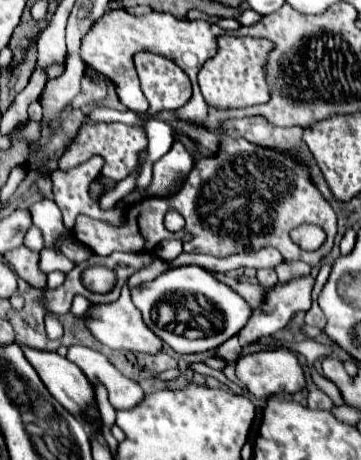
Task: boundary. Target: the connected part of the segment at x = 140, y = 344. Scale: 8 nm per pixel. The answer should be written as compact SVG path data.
M127 282L124 284L121 296L113 304L95 304L91 308L89 318L85 320L91 334L105 346L115 350L129 350L129 352L143 352L143 354L157 354L163 348L163 340L159 340L141 320L141 312L131 302L130 290Z

